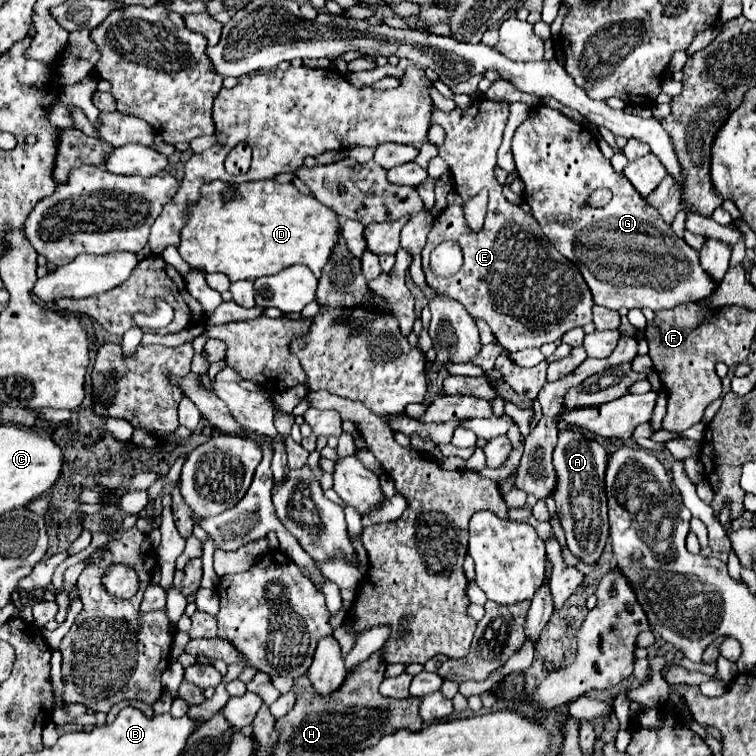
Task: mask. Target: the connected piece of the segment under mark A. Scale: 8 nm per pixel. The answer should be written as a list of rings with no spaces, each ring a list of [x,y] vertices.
[[[567,428],[559,432],[559,442],[553,452],[553,466],[557,472],[553,500],[557,502],[557,514],[565,528],[567,546],[585,564],[593,564],[599,560],[609,534],[607,498],[605,498],[605,484],[603,484],[607,452],[597,440],[583,436],[581,430]]]

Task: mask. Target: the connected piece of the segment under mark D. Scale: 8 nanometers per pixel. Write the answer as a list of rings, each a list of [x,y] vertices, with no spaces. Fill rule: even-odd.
[[[213,180],[211,184],[203,184],[201,200],[191,208],[191,218],[181,230],[179,254],[193,268],[201,268],[205,272],[223,272],[231,282],[277,274],[293,264],[303,264],[311,268],[315,278],[321,278],[321,270],[331,258],[341,234],[343,228],[339,224],[337,212],[315,200],[315,196],[301,194],[291,182],[281,184],[277,180],[259,180],[229,184],[223,180]]]

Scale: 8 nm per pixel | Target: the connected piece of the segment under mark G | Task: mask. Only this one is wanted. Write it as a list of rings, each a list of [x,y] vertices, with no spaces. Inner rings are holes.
[[[539,104],[517,128],[511,150],[517,174],[525,184],[523,198],[531,206],[533,216],[539,222],[543,234],[549,238],[549,242],[565,258],[577,264],[593,294],[595,304],[605,306],[609,310],[669,310],[679,304],[703,300],[715,290],[711,278],[707,276],[707,272],[703,272],[699,264],[699,254],[693,248],[687,248],[687,242],[675,236],[669,224],[659,220],[659,214],[639,196],[639,192],[635,192],[625,174],[619,174],[611,168],[611,162],[601,154],[595,136],[585,126],[575,124],[561,112]],[[597,188],[609,188],[613,192],[613,200],[603,208],[593,208],[587,202]]]

